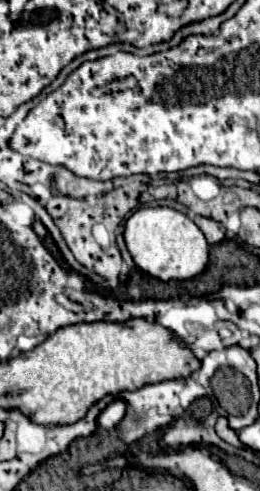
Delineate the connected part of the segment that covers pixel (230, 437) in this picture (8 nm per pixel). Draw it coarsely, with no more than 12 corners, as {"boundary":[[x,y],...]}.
{"boundary":[[219,417],[215,431],[225,443],[243,449],[237,431]]}

